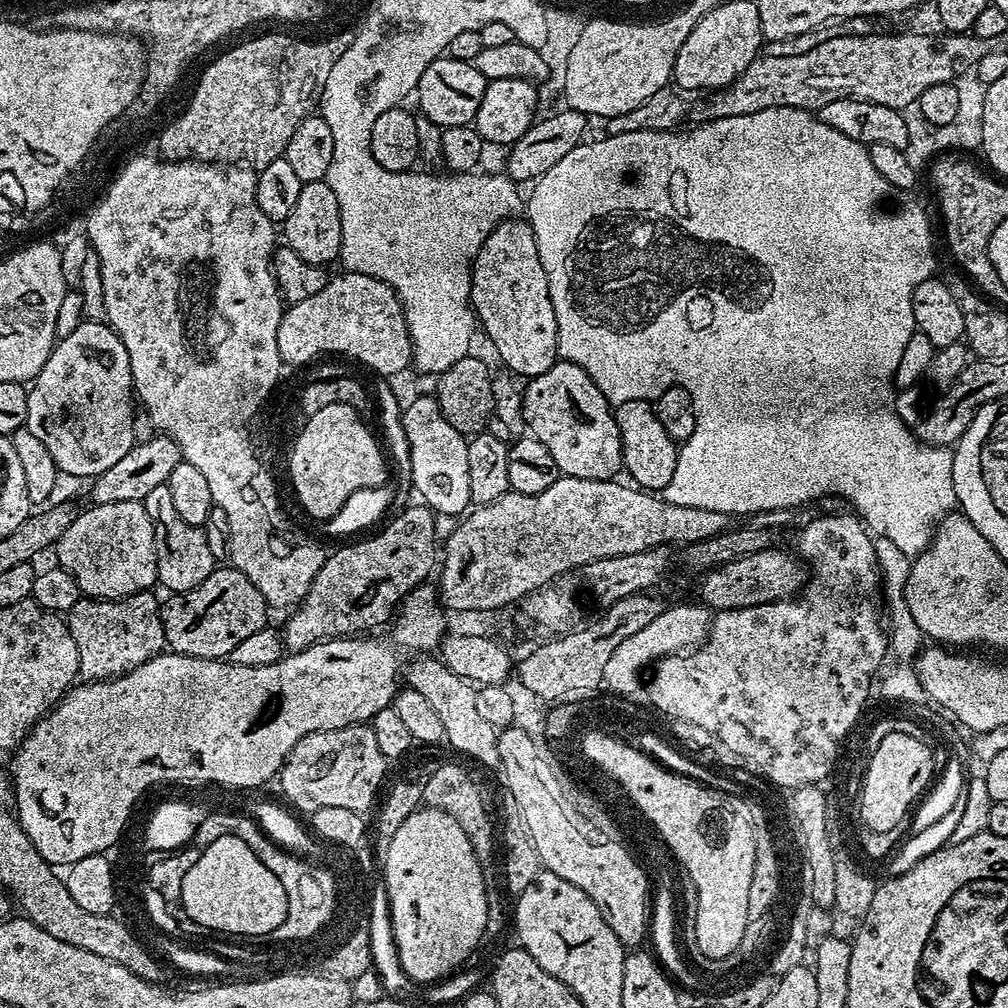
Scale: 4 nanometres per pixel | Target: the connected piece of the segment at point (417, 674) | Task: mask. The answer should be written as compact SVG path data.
M420 656L405 669L406 682L433 705L442 723L445 741L456 750L486 765L500 763L498 730L490 726L478 711L475 687L464 677L454 674L444 662L434 656Z

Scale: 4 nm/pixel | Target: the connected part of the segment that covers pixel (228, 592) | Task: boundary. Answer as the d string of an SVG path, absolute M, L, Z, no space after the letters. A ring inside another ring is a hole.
M218 566L206 578L206 582L198 582L194 590L178 592L167 597L160 609L162 626L164 627L164 643L169 649L178 654L186 654L194 658L206 658L207 660L219 660L231 657L234 646L244 641L249 634L255 634L269 623L270 609L268 603L258 594L258 586L246 578L238 569L231 566Z

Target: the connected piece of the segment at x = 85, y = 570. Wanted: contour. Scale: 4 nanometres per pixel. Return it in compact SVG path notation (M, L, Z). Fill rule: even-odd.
M110 502L92 504L88 509L77 511L74 522L66 526L66 534L54 545L55 563L65 568L78 582L81 593L93 600L121 600L130 594L147 592L157 587L156 579L156 539L150 514L146 514L143 503Z

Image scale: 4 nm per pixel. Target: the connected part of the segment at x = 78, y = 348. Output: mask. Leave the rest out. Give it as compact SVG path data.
M83 319L74 330L74 334L66 334L57 339L50 358L46 358L46 366L42 366L42 370L35 380L31 381L28 388L28 422L26 427L30 430L30 434L37 436L46 445L46 450L50 450L57 468L65 477L88 476L87 478L95 478L98 474L102 474L102 470L110 470L110 466L114 466L114 462L119 462L136 443L133 411L134 389L132 387L132 375L130 374L130 354L126 354L126 346L122 346L122 338L118 338L118 334L113 328L109 328L107 323L99 320Z

